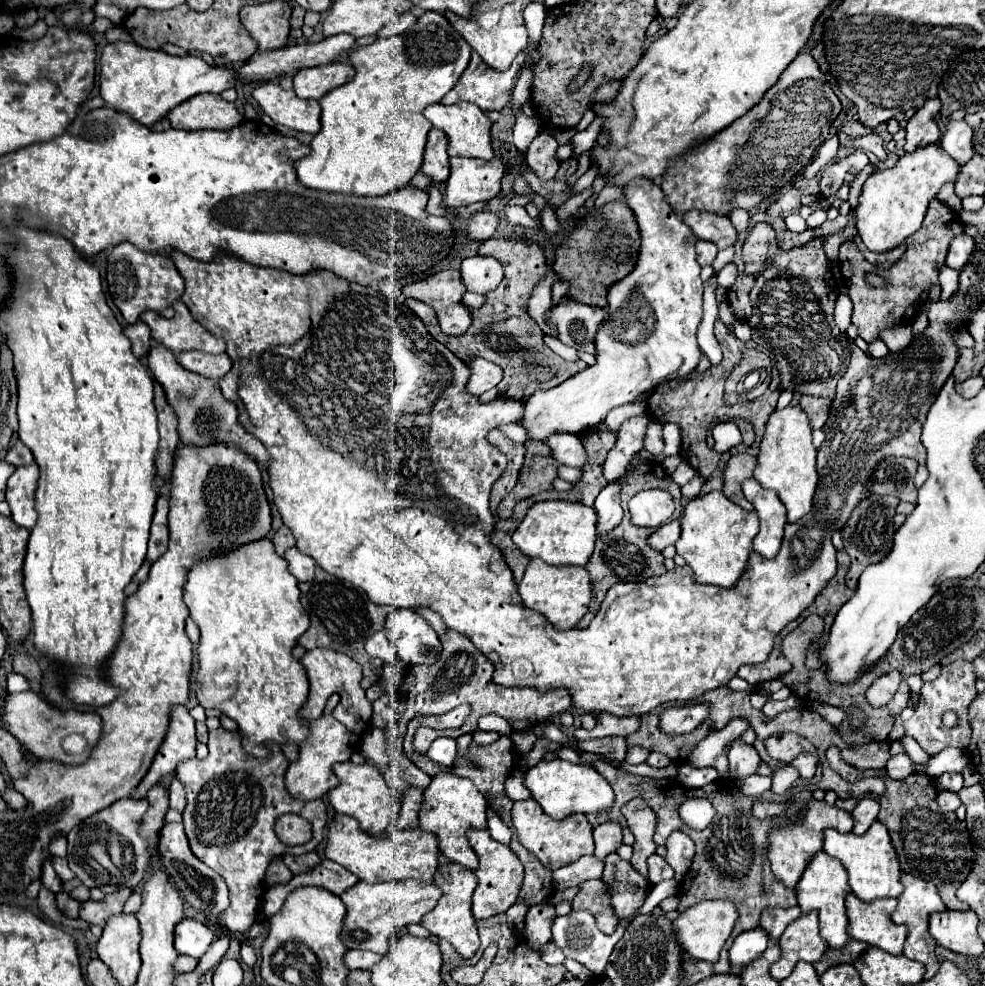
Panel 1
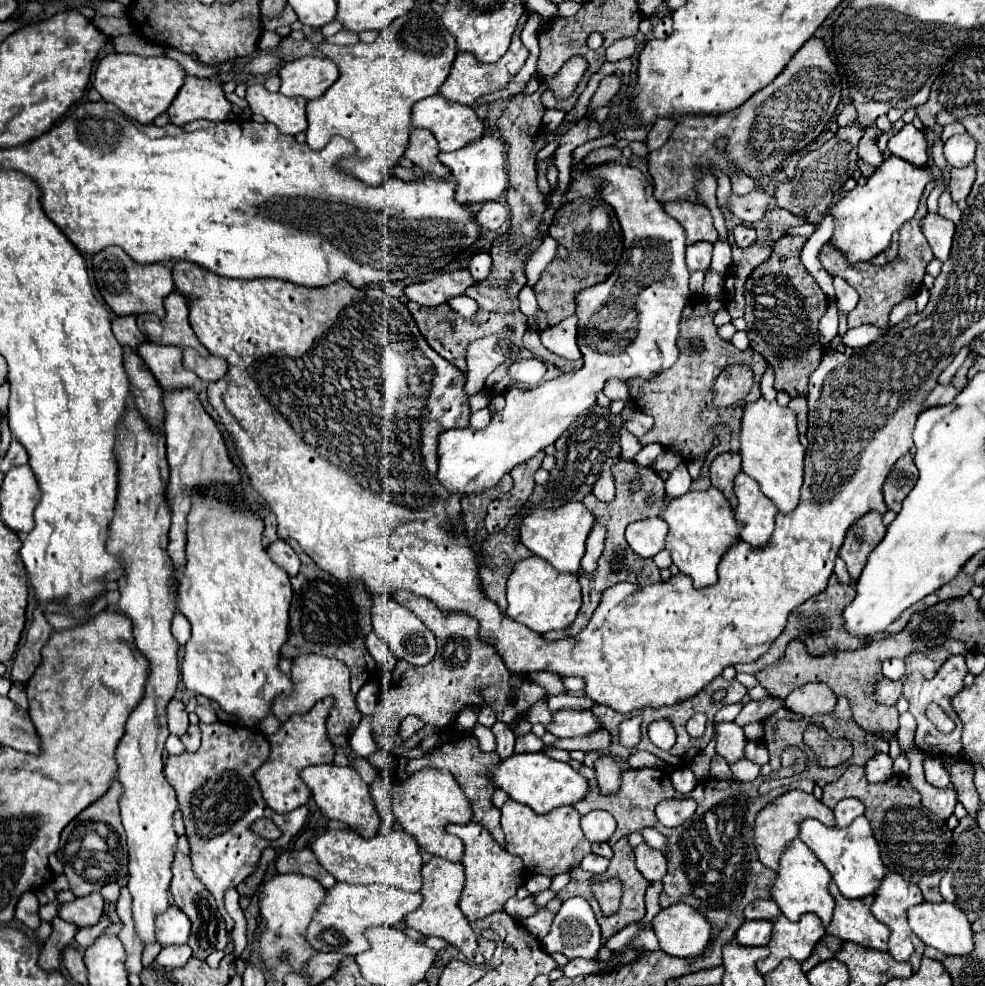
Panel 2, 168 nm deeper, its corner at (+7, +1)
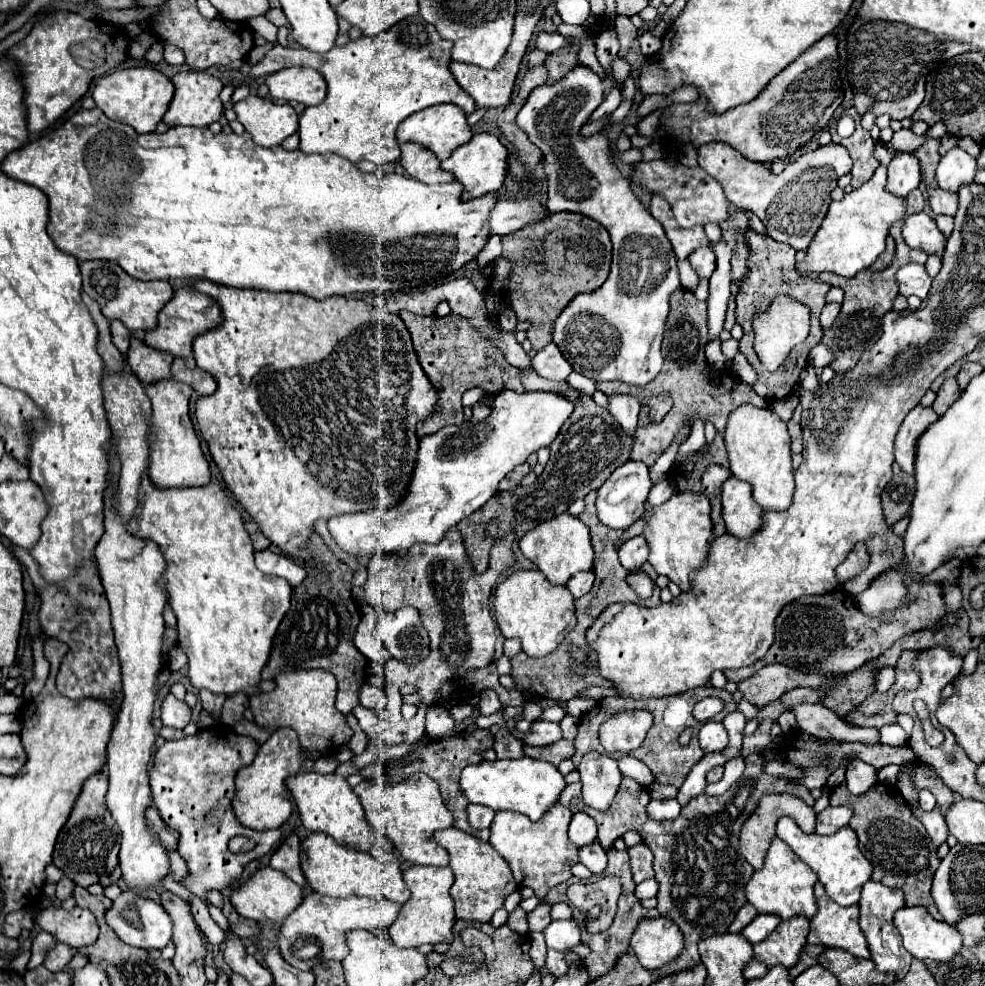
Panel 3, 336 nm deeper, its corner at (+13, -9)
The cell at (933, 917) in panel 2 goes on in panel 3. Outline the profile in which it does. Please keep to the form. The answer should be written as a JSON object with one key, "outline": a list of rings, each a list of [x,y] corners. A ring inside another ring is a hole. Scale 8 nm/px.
{"outline":[[[901,907],[901,909],[897,909],[895,915],[893,915],[893,923],[895,923],[897,931],[899,931],[901,937],[903,937],[905,949],[907,949],[913,957],[917,957],[917,959],[921,959],[921,961],[925,961],[925,959],[949,961],[949,959],[953,959],[953,957],[961,951],[961,947],[963,947],[961,933],[959,933],[953,925],[949,925],[949,923],[945,923],[945,921],[933,919],[925,907]]]}

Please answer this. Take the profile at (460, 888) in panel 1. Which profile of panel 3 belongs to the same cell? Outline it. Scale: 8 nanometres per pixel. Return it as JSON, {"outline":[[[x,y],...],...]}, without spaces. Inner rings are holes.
{"outline":[[[411,865],[403,871],[405,885],[411,891],[409,901],[399,909],[395,923],[389,927],[389,937],[395,947],[419,947],[423,943],[451,943],[453,939],[453,899],[449,889],[453,885],[453,871],[449,867],[421,867]]]}

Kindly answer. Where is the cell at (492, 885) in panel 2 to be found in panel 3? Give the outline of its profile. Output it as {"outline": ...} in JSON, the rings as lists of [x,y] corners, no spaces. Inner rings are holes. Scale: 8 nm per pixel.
{"outline":[[[447,827],[433,833],[433,839],[447,849],[451,861],[449,867],[455,873],[455,883],[451,887],[451,897],[455,901],[455,919],[461,921],[489,921],[491,915],[503,907],[503,901],[509,893],[517,889],[517,883],[511,875],[507,861],[493,849],[491,843],[481,841],[465,831]]]}

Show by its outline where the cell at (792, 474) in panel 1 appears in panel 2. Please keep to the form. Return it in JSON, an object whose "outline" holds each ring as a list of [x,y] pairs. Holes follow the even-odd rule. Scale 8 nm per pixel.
{"outline":[[[763,397],[755,403],[747,403],[743,409],[743,421],[741,421],[741,457],[743,457],[743,473],[747,473],[751,479],[755,479],[761,487],[761,491],[777,505],[781,513],[791,513],[799,505],[799,489],[803,485],[803,457],[805,449],[799,443],[799,431],[797,431],[797,417],[789,407],[781,407],[777,401],[765,401]]]}

